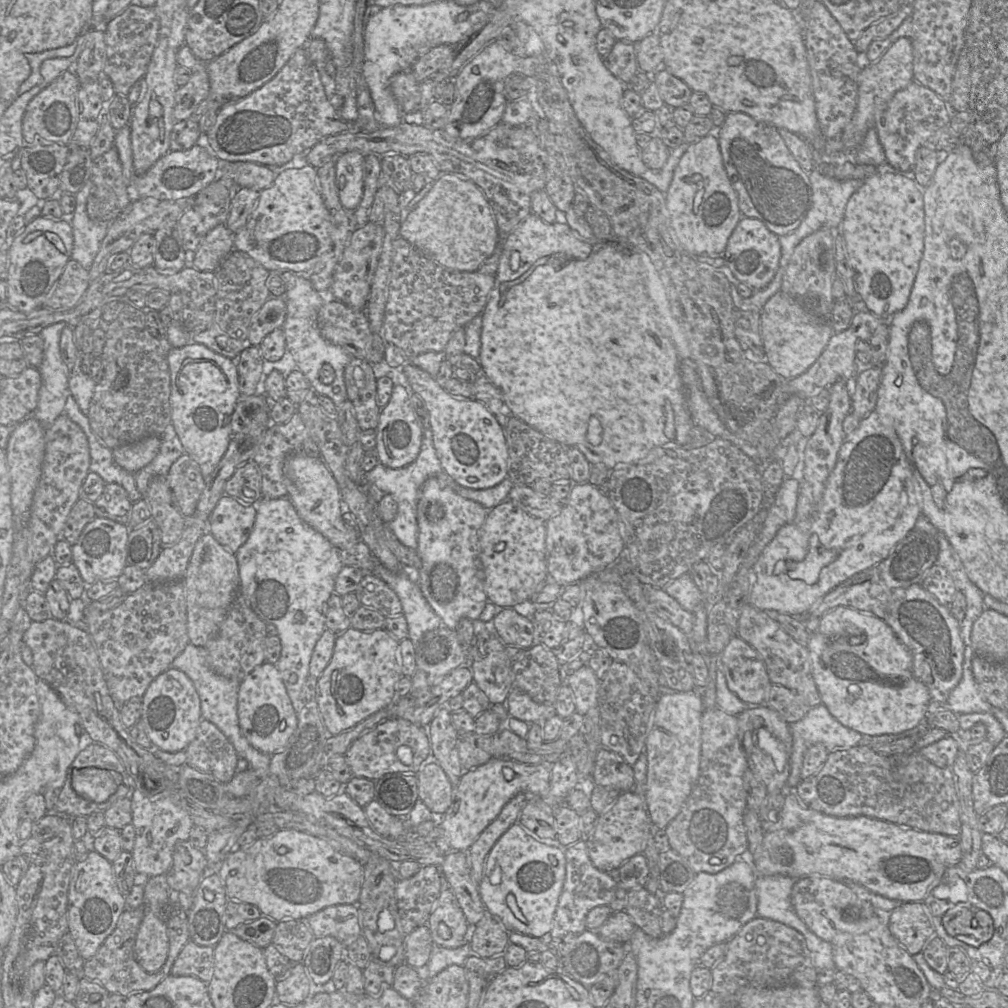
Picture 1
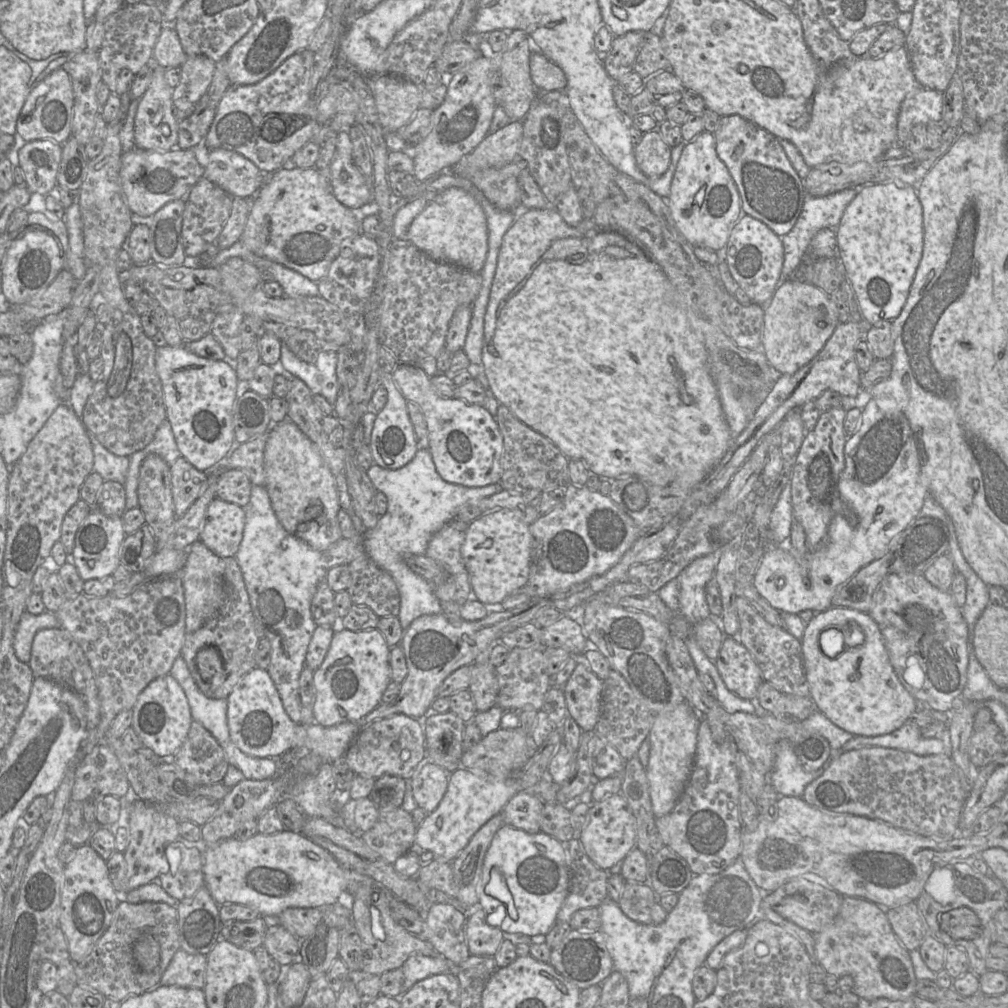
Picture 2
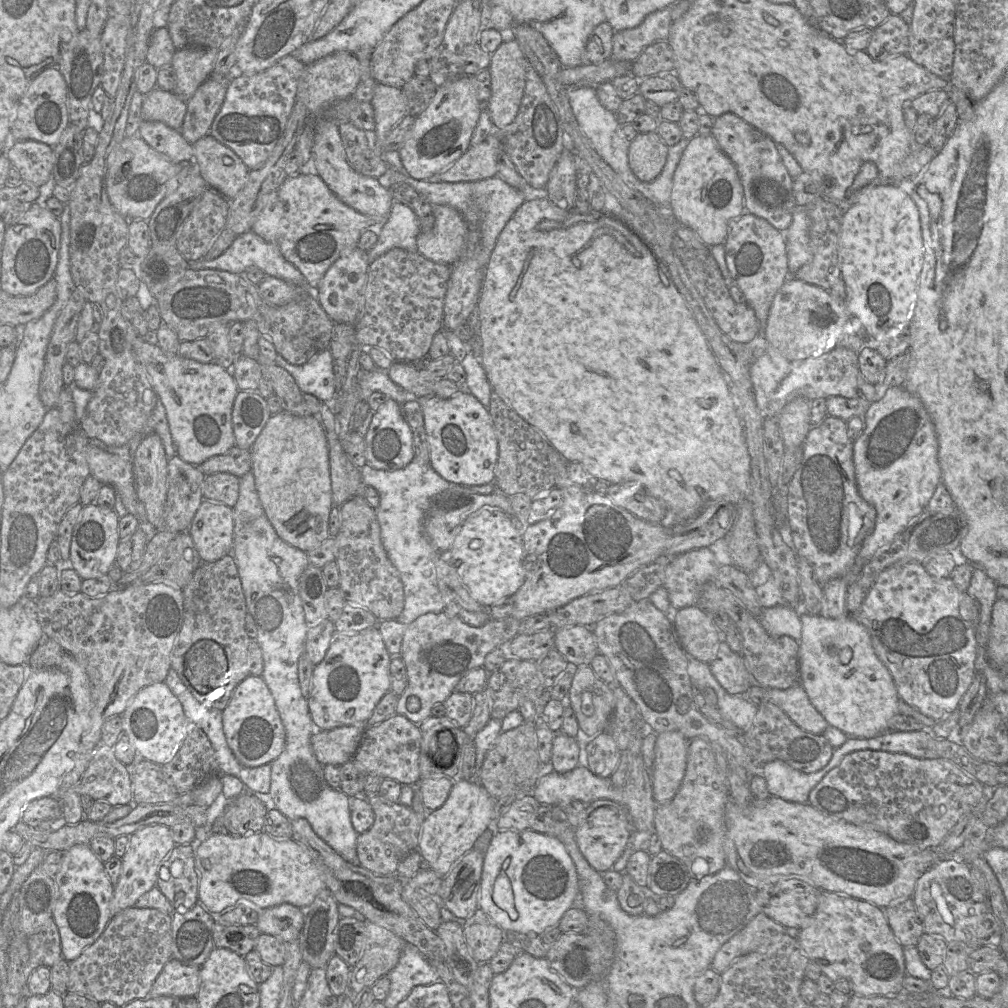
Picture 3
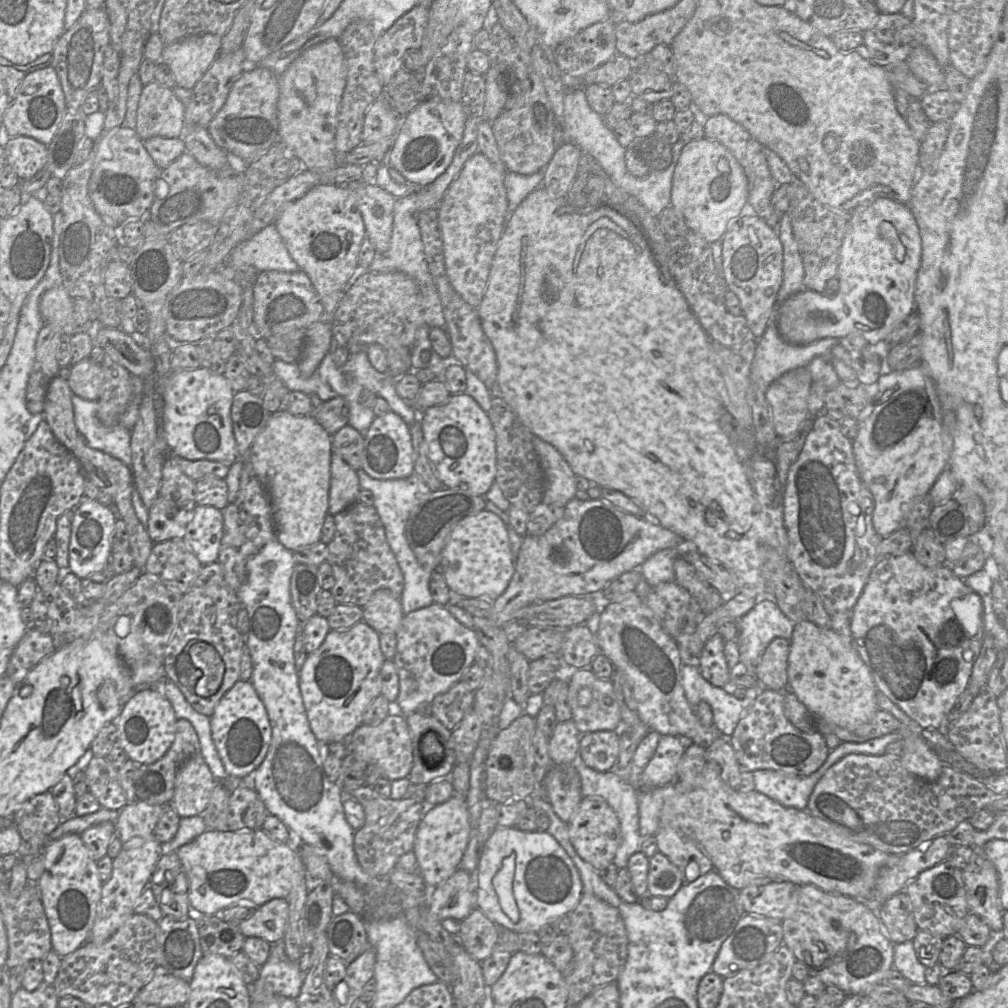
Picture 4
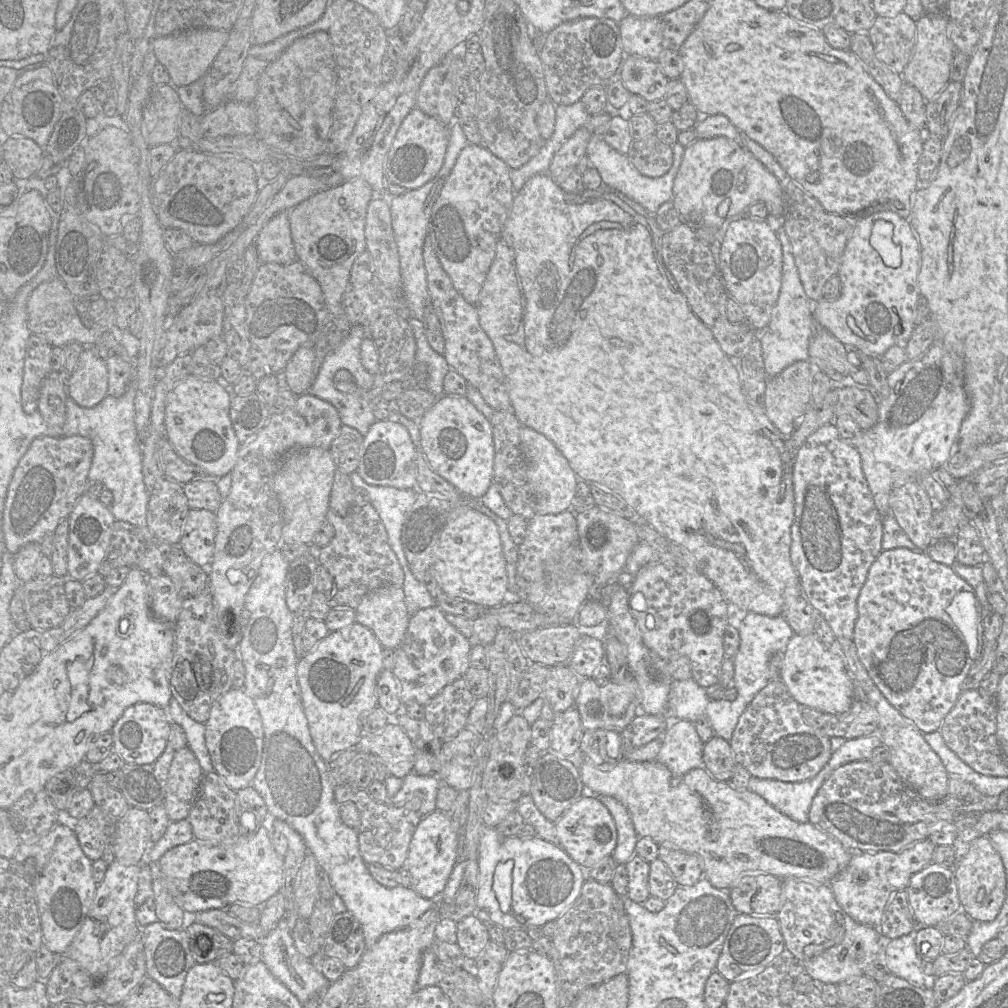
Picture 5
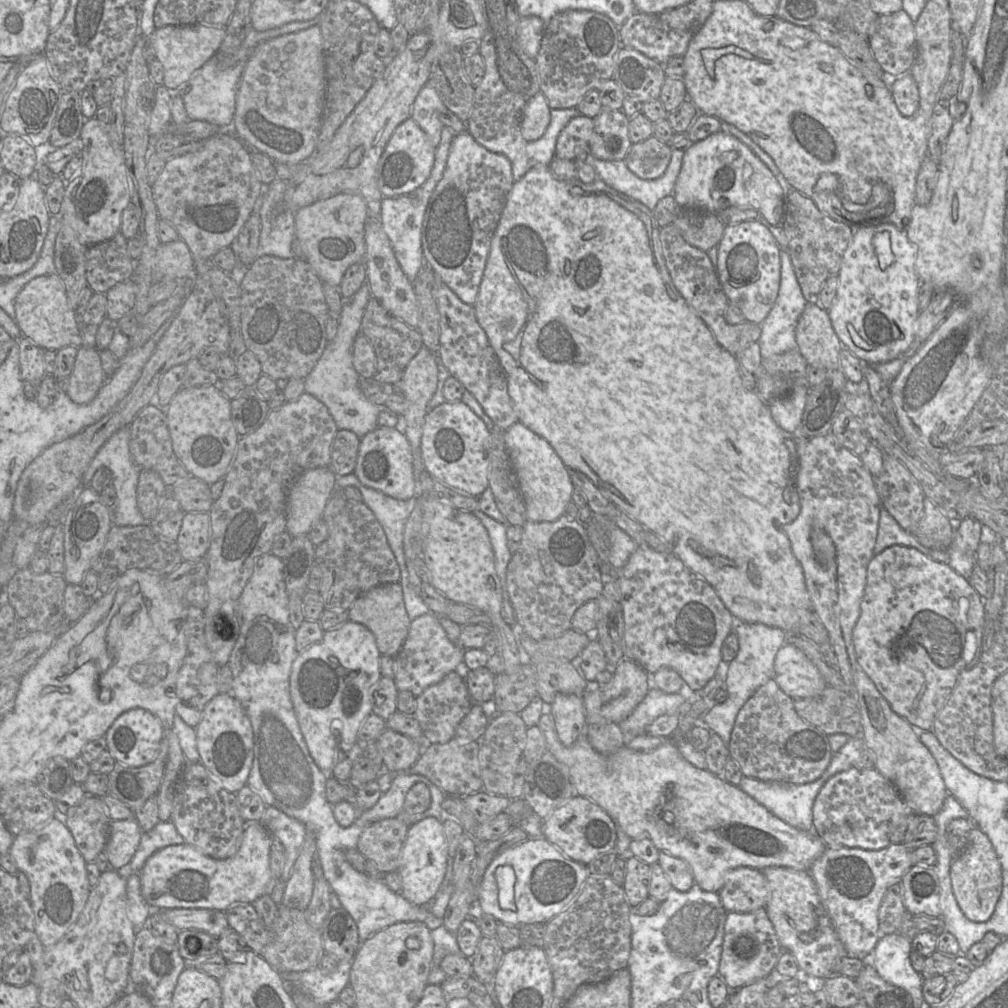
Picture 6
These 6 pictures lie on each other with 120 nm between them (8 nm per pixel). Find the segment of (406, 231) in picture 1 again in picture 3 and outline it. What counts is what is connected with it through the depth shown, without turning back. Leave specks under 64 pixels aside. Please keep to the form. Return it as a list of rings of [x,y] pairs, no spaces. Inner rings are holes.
[[[433,206],[435,224],[430,231],[418,234],[418,252],[434,262],[453,265],[465,250],[468,232],[466,221],[452,206]]]

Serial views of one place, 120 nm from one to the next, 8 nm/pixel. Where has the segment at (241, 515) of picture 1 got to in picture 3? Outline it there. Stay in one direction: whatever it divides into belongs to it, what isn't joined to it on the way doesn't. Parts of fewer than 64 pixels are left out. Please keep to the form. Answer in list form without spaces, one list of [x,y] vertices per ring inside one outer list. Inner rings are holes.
[[[203,500],[187,532],[192,537],[202,563],[216,562],[232,554],[233,507]]]

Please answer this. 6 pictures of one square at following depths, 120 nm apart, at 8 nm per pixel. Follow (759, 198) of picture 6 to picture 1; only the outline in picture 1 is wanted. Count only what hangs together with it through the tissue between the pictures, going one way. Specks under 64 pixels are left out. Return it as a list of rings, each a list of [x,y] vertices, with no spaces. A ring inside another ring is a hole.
[[[715,132],[689,145],[674,171],[665,198],[671,227],[684,250],[693,256],[723,254],[741,211],[723,165]]]

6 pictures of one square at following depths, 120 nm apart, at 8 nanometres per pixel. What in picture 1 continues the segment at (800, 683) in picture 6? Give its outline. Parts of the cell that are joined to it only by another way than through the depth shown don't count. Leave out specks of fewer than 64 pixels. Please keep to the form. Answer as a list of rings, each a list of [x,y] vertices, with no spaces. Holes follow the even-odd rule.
[[[839,606],[820,618],[818,630],[815,633],[811,633],[806,647],[809,651],[812,675],[820,693],[822,704],[827,707],[831,715],[842,725],[866,736],[879,736],[884,734],[899,734],[924,722],[929,704],[931,703],[929,690],[924,683],[913,675],[913,657],[911,652],[898,639],[891,627],[883,619],[873,614],[860,612],[854,608]],[[860,634],[866,636],[865,641],[859,645],[851,645],[849,643],[850,636]]]

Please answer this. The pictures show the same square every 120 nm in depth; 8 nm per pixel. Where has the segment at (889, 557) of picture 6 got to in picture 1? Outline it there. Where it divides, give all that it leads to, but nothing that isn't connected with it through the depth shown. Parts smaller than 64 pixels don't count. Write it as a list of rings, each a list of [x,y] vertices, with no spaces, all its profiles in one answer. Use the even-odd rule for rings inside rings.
[[[921,583],[892,591],[883,619],[913,657],[913,675],[926,685],[932,701],[945,702],[962,677],[964,645],[960,622]]]

